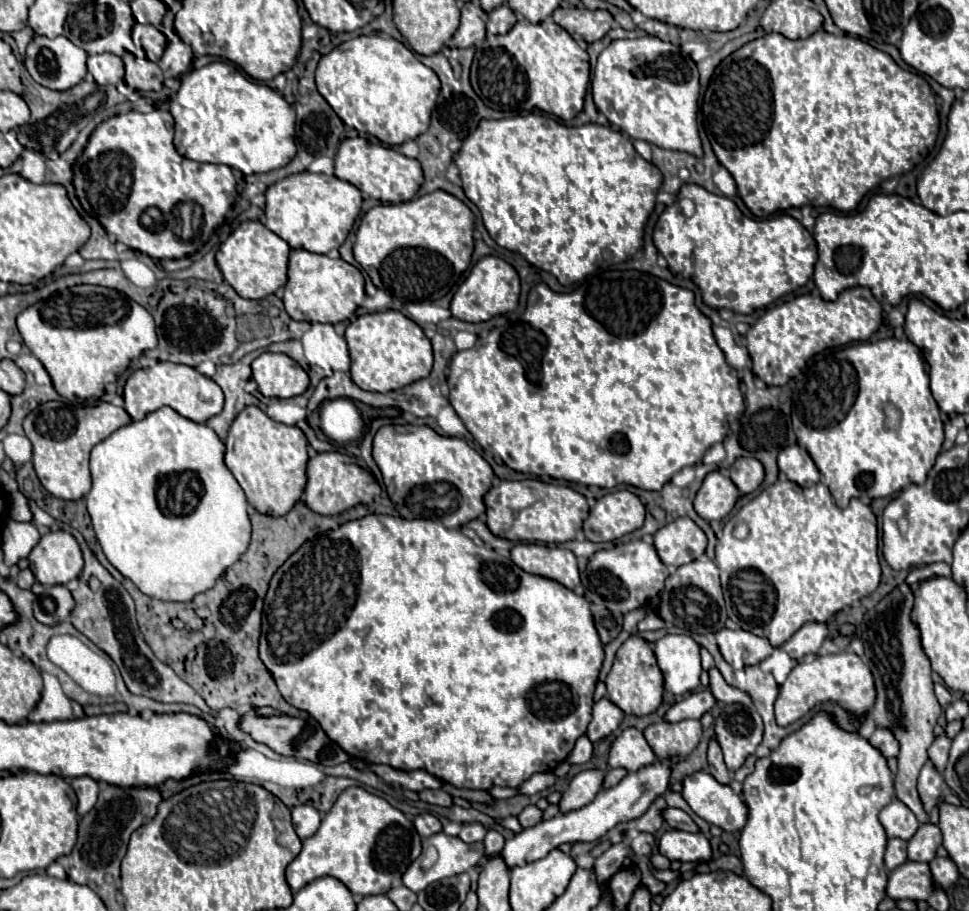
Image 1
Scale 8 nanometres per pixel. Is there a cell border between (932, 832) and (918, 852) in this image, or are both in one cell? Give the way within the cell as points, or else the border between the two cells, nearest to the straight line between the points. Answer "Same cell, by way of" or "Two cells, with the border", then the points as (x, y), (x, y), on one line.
Same cell, by way of (918, 838)

